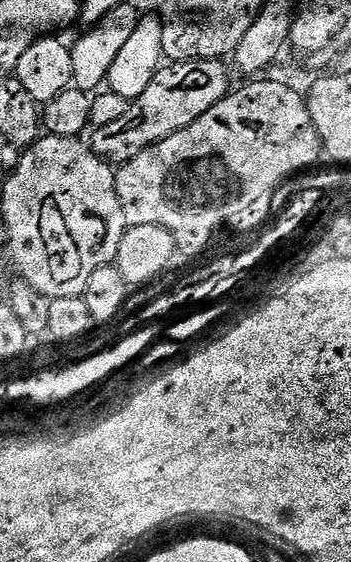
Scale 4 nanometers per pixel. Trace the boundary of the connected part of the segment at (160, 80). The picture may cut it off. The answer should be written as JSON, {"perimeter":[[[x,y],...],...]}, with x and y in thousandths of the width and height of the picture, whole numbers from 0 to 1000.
{"perimeter":[[[550,105],[521,112],[487,110],[453,119],[422,158],[410,158],[410,165],[399,165],[399,173],[373,181],[353,206],[265,231],[259,267],[305,288],[345,294],[433,258],[513,237],[513,230],[536,230],[547,215],[581,208],[581,201],[593,201],[604,187],[615,187],[641,169],[655,167],[658,121],[644,121],[644,116],[627,105]]]}

